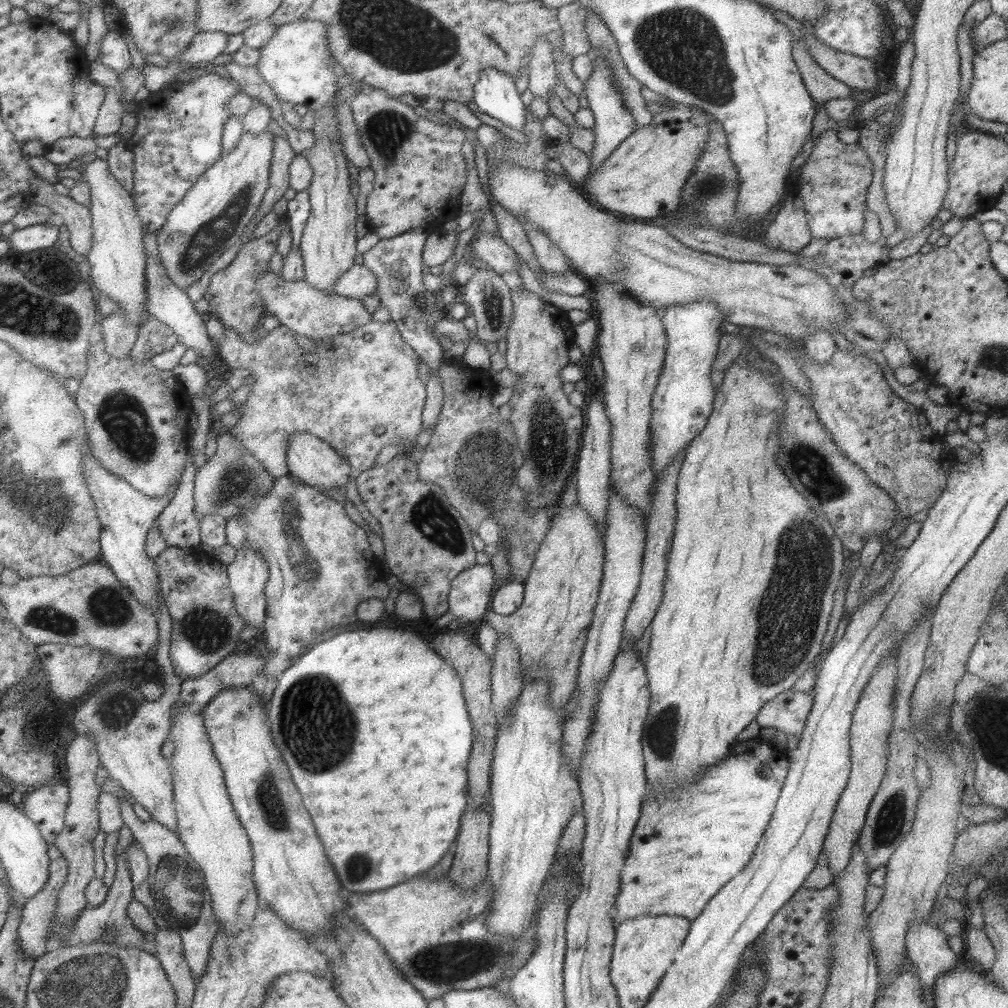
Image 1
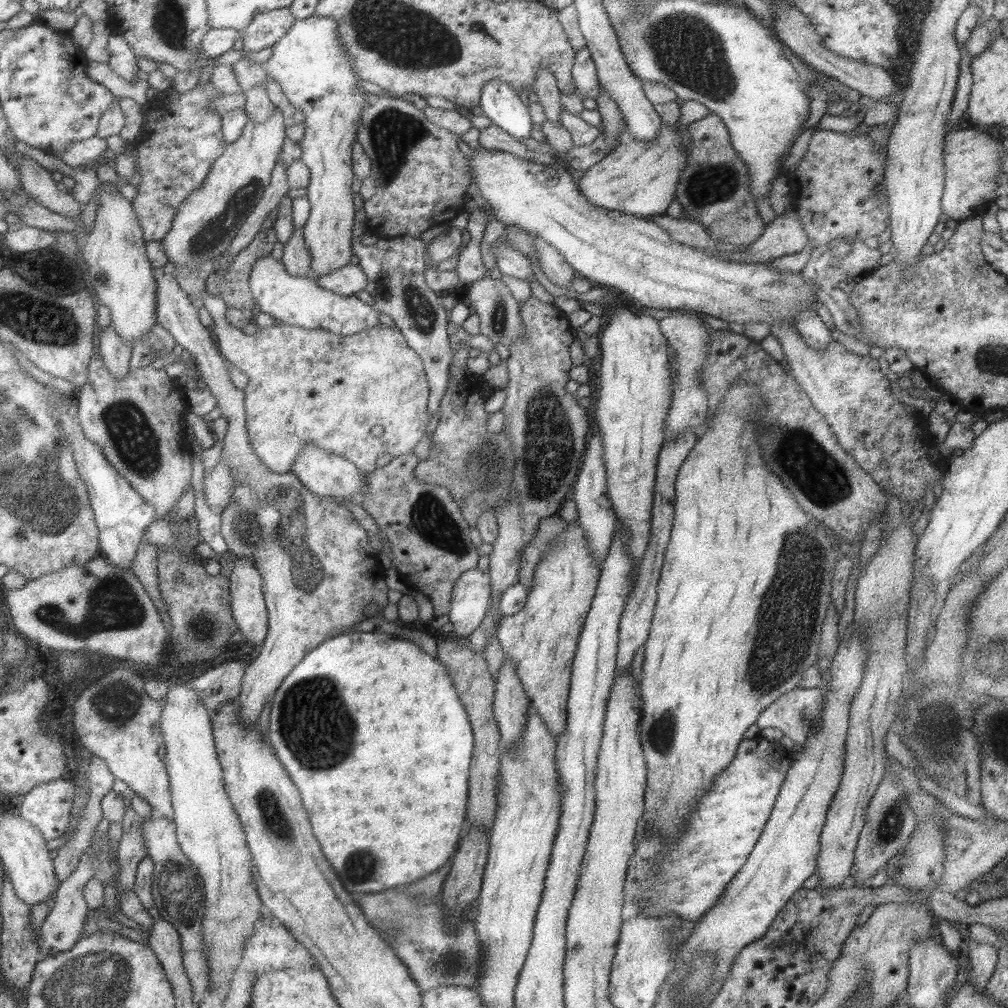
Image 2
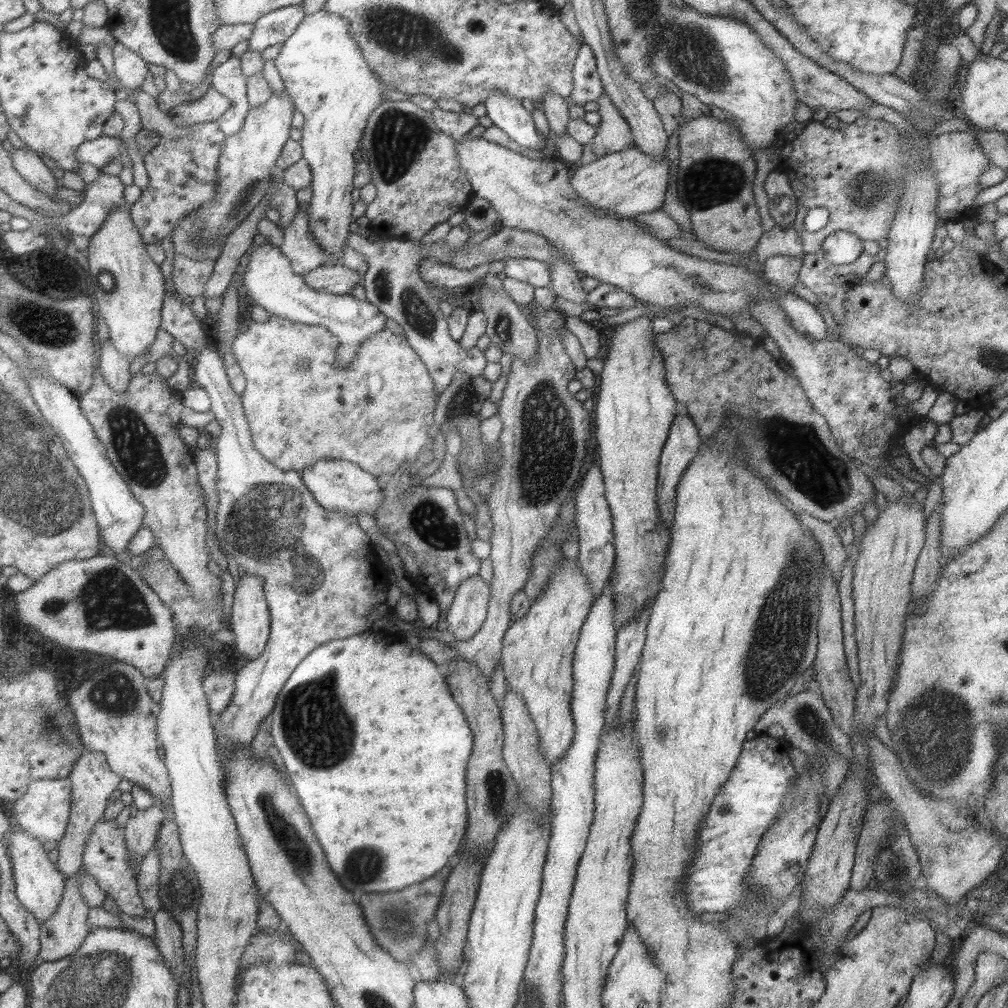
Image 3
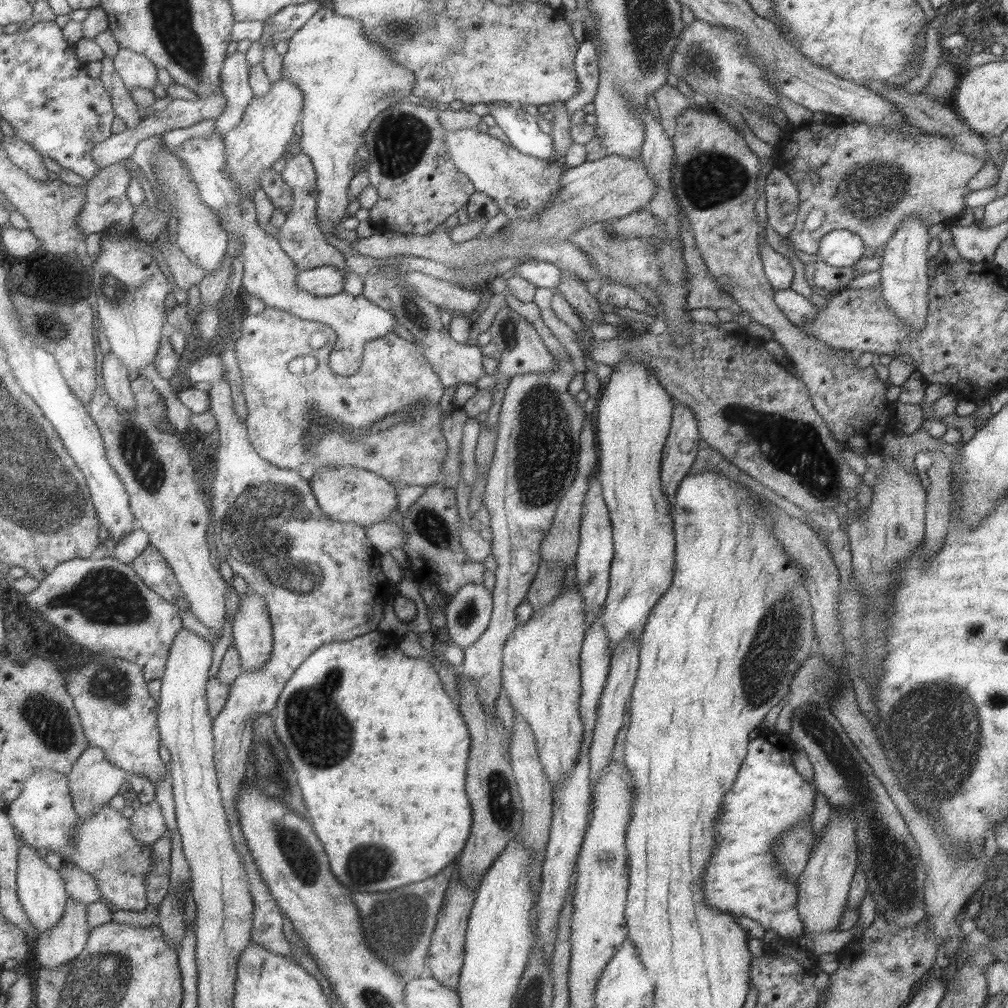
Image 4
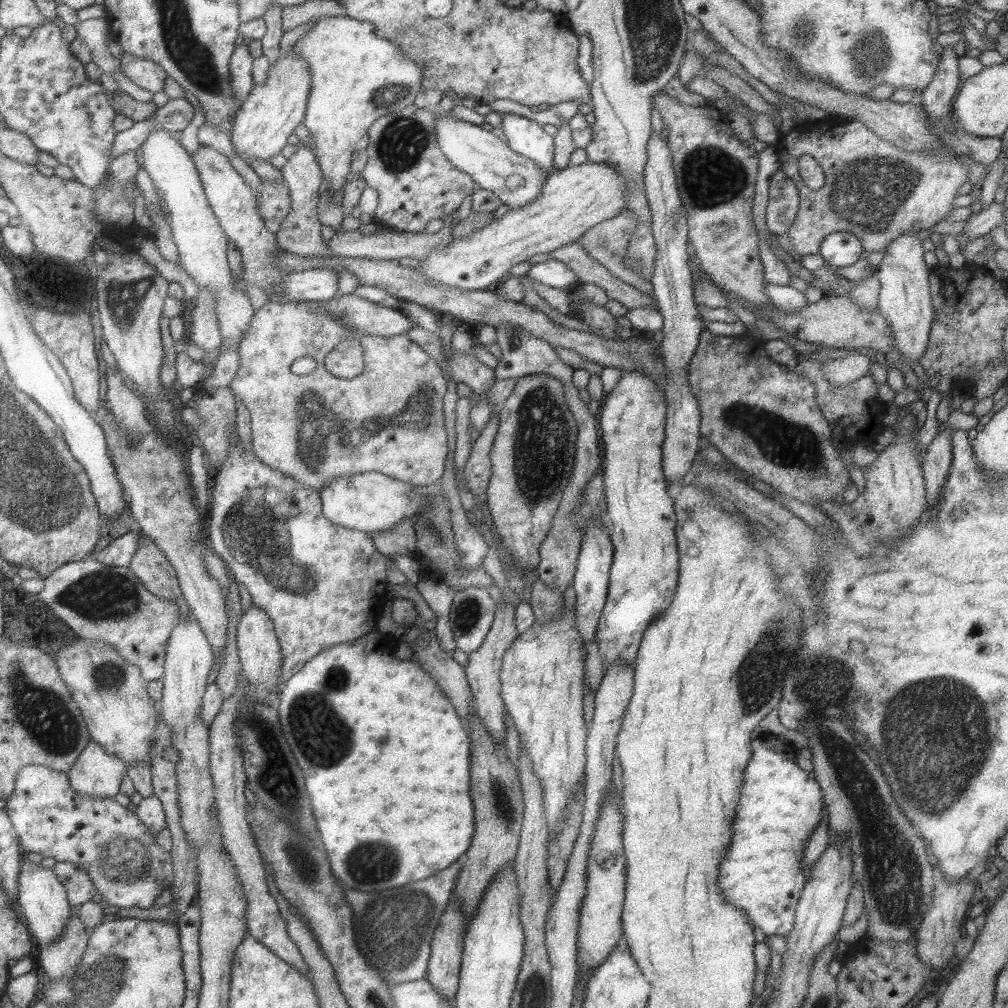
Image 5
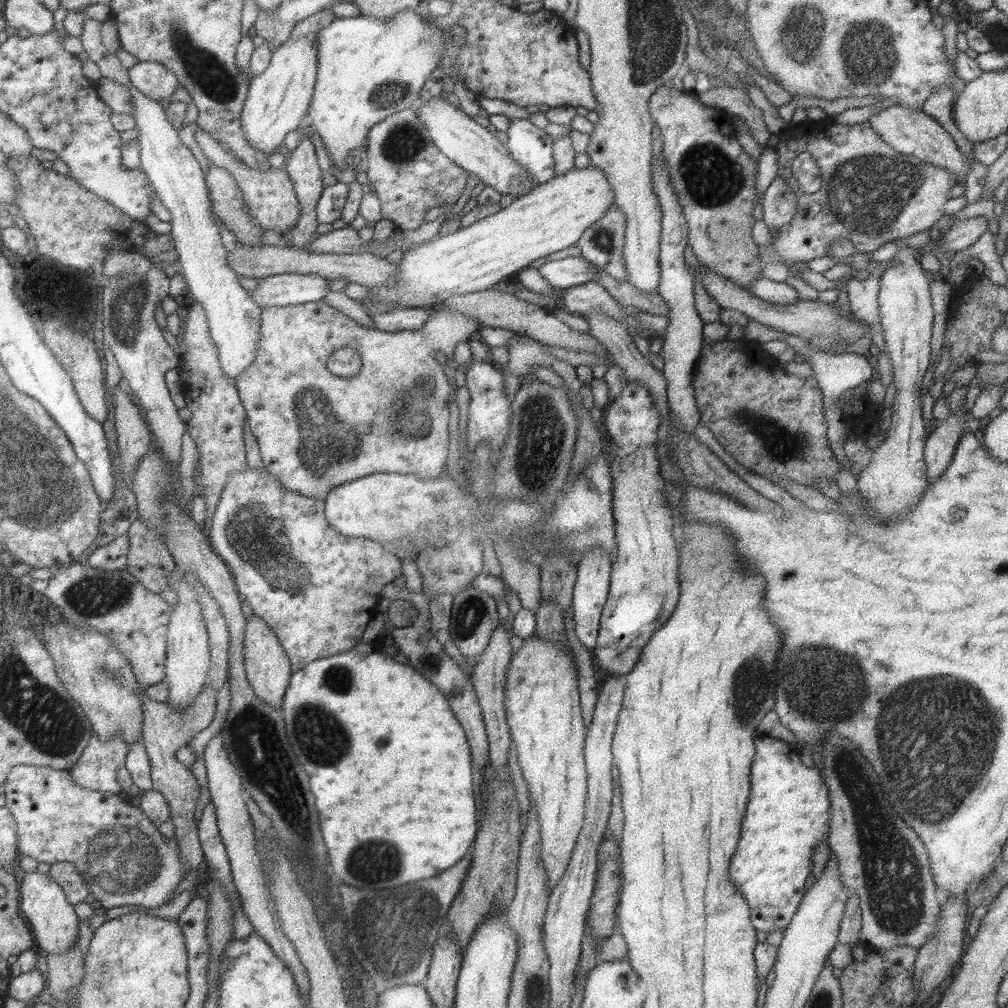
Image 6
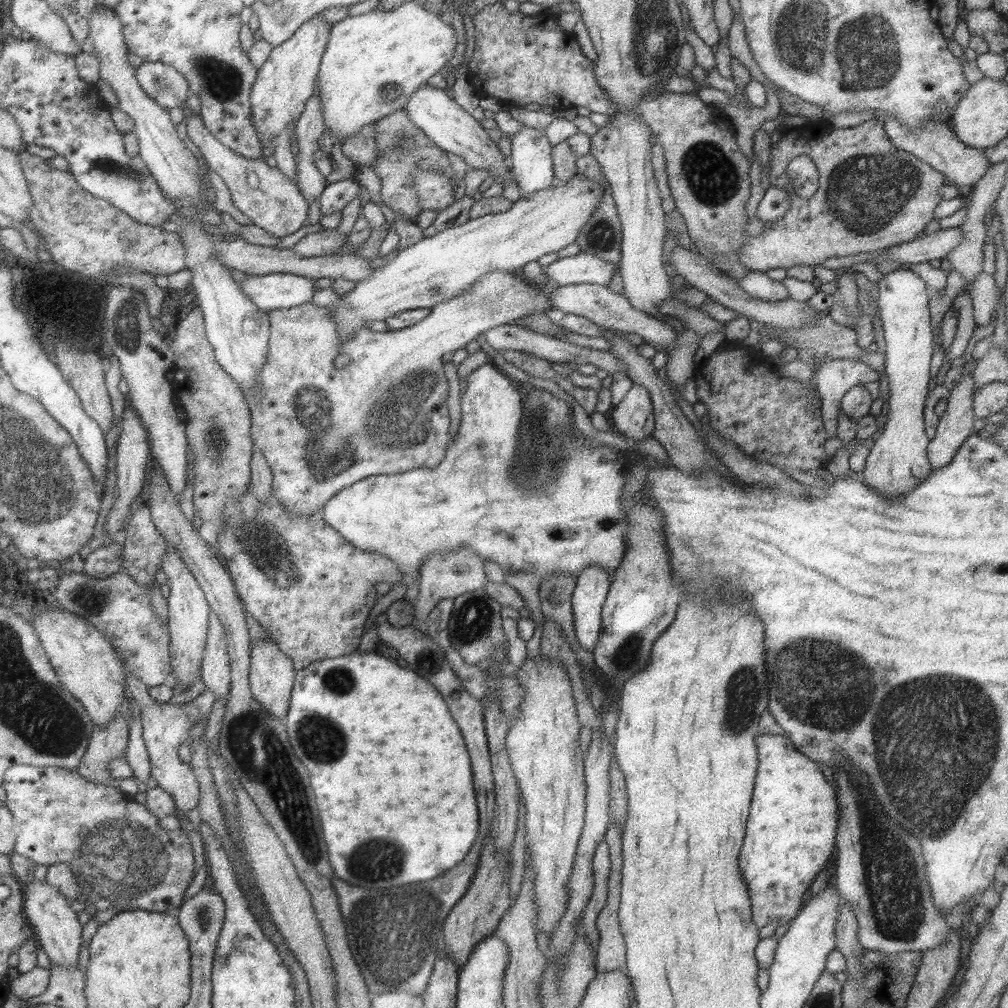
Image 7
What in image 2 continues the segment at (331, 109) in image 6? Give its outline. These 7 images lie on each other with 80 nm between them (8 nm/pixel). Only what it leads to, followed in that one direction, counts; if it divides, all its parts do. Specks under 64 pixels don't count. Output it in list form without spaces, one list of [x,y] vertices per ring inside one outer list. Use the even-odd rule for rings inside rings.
[[[315,16],[295,19],[289,28],[271,46],[268,60],[261,64],[266,76],[272,78],[285,94],[285,98],[304,115],[305,130],[300,144],[299,160],[309,169],[310,181],[306,186],[306,197],[310,204],[310,211],[306,223],[302,226],[302,237],[308,255],[311,257],[308,276],[321,276],[332,270],[337,270],[350,263],[352,251],[351,228],[353,228],[353,214],[355,206],[351,192],[353,178],[351,162],[351,143],[356,138],[355,125],[360,110],[364,105],[364,98],[368,93],[358,91],[361,83],[354,74],[350,60],[340,46],[336,24],[328,16]]]

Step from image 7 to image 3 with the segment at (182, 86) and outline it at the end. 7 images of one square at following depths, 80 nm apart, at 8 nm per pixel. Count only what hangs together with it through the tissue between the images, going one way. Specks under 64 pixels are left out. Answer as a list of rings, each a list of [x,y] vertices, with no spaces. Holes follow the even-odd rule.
[[[115,41],[110,48],[113,59],[113,72],[123,88],[122,95],[134,97],[133,90],[141,85],[147,74],[146,63],[137,53]]]

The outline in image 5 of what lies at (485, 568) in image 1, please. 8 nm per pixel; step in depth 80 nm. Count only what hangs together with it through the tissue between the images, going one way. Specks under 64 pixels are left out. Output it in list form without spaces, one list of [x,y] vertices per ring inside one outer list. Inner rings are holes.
[[[467,587],[454,591],[448,619],[456,648],[467,654],[482,643],[491,626],[495,607],[496,603],[485,588]]]

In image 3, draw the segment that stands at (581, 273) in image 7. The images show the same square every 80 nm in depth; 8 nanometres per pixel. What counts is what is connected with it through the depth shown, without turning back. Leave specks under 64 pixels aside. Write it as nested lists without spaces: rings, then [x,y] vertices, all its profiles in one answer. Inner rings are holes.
[[[502,258],[502,271],[506,277],[531,284],[534,288],[549,288],[548,264],[532,258]]]

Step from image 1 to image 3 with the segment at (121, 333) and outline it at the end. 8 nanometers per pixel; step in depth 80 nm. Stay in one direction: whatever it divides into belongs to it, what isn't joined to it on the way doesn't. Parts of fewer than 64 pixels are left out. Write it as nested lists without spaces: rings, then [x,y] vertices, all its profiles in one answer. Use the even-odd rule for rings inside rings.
[[[108,339],[100,344],[98,363],[98,370],[105,382],[111,390],[121,394],[126,389],[131,376],[129,374],[130,360],[127,356],[121,356],[115,350],[115,345]]]

